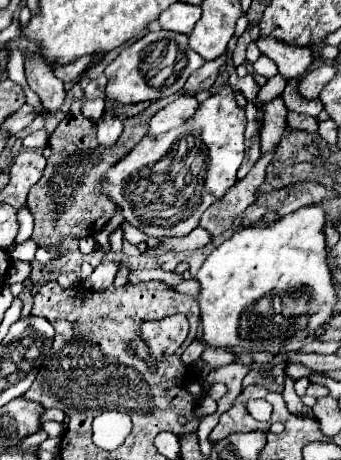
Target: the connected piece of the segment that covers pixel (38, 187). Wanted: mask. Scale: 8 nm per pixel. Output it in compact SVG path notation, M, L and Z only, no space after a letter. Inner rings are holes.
M179 90L179 94L173 94L169 98L157 100L153 102L143 114L133 116L133 118L125 118L123 120L123 134L121 138L111 146L101 146L97 142L97 126L93 120L83 118L81 114L81 102L73 102L69 114L59 122L59 126L55 128L55 132L49 136L49 146L51 146L51 156L47 158L47 166L43 170L41 180L29 190L27 196L27 208L33 212L35 218L35 228L33 228L33 236L31 240L47 250L53 250L57 254L69 254L69 250L75 250L79 240L83 236L95 236L97 232L103 230L103 226L115 216L115 204L109 200L101 200L101 196L97 196L97 180L99 176L109 170L117 160L121 160L121 156L125 156L125 152L129 152L129 148L133 148L133 144L137 144L145 134L147 134L147 126L149 120L155 112L159 112L161 108L165 108L169 102L173 102L177 96L181 96L183 90ZM53 208L65 208L65 216L61 216L61 220L49 220L49 212L53 212Z

